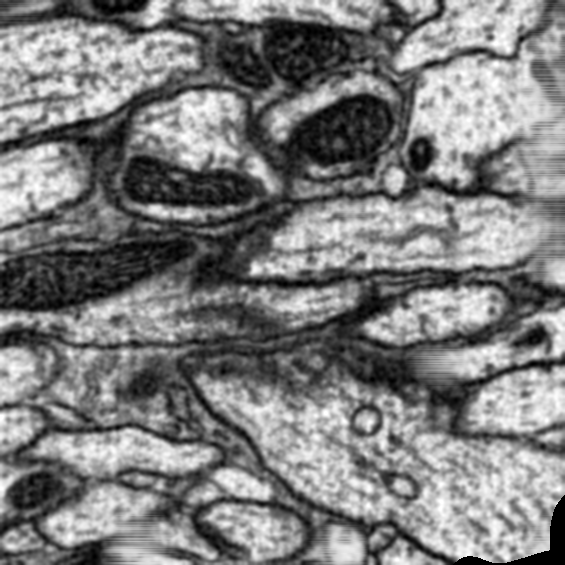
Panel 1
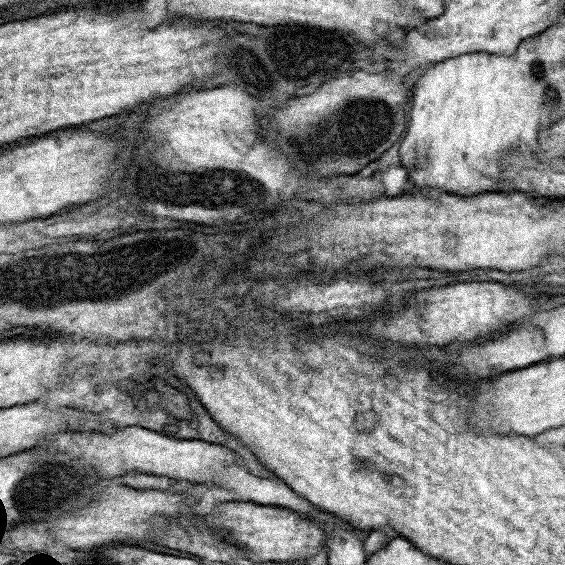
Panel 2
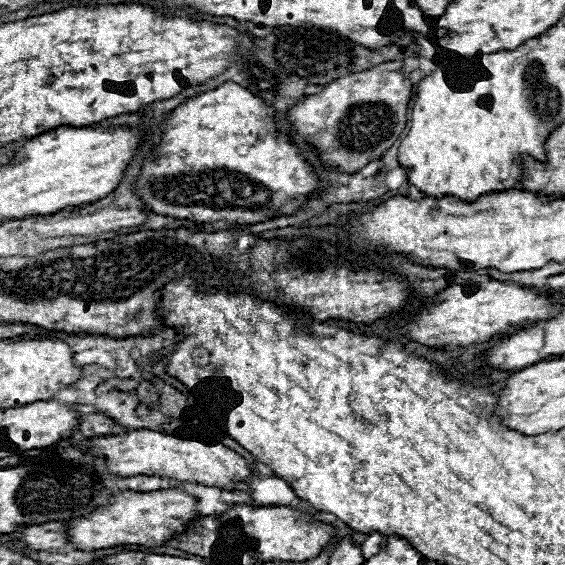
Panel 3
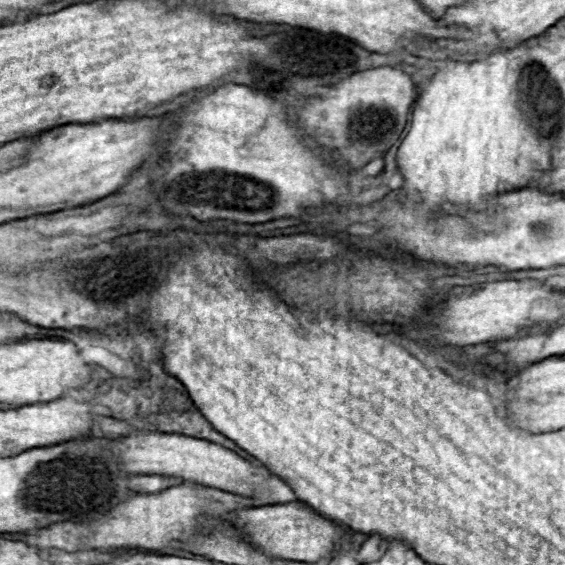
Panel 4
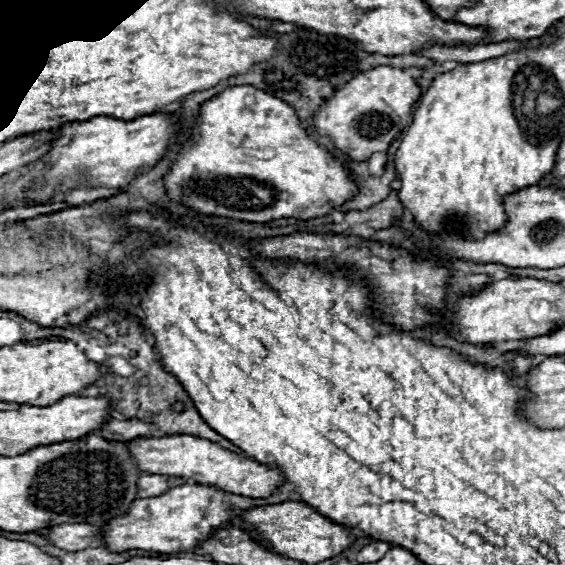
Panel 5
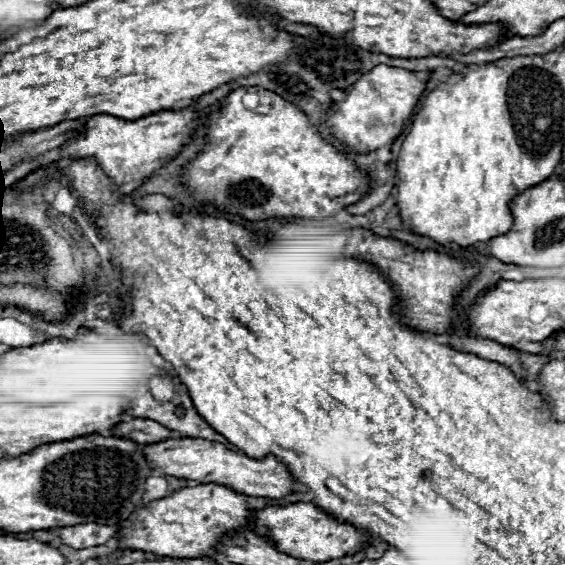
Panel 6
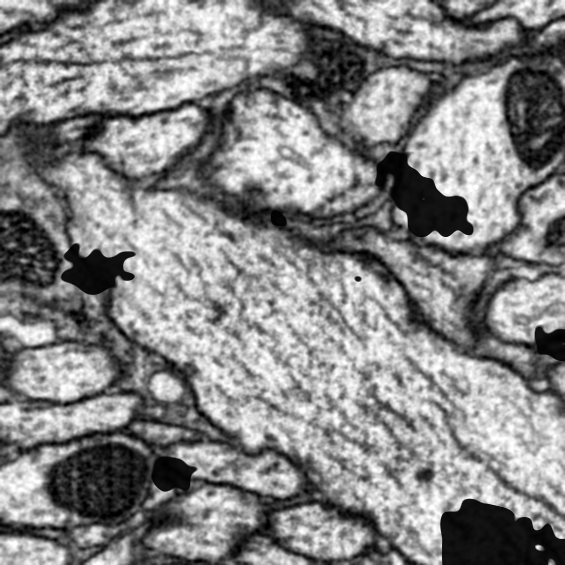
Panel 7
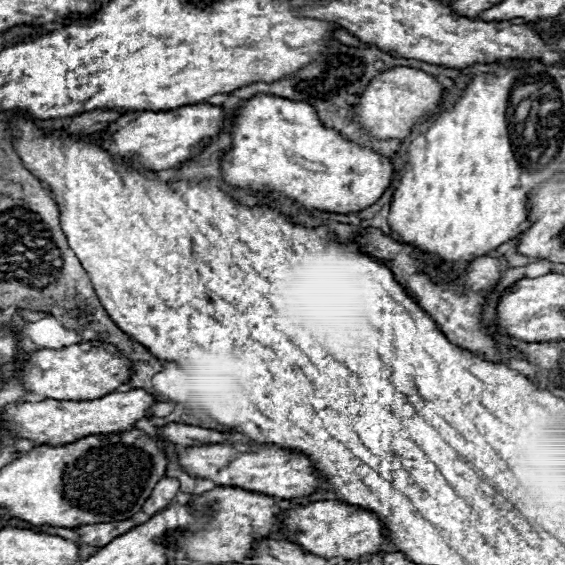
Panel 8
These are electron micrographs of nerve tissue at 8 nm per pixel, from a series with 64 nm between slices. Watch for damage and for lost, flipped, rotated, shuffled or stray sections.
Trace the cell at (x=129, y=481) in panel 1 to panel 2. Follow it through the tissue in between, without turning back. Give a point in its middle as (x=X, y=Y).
(x=137, y=481)

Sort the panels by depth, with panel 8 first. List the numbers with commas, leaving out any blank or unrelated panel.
8, 7, 6, 5, 4, 3, 2, 1

